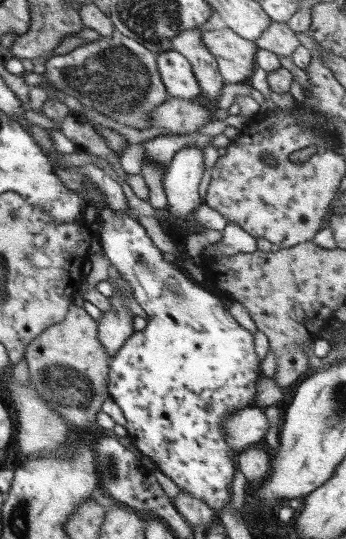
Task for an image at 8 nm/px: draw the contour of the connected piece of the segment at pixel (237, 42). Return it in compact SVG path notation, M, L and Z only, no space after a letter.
M229 28L202 32L202 42L217 60L225 85L241 83L252 76L259 48L255 42Z

